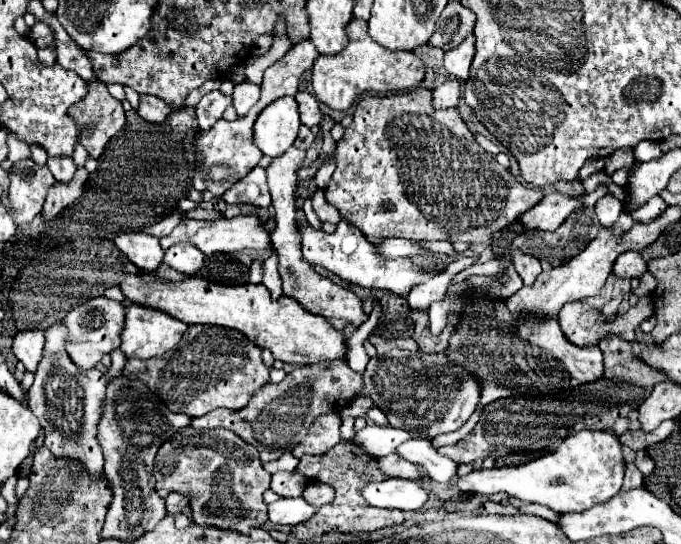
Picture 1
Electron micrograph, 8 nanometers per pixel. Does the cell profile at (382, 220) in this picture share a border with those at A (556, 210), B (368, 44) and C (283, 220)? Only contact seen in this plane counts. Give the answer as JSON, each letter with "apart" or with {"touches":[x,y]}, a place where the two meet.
{"A":{"touches":[531,206]},"B":{"touches":[392,93]},"C":"apart"}

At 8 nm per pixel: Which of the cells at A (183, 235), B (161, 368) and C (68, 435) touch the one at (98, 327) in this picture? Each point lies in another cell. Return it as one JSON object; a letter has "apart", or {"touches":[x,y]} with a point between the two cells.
{"A":"apart","B":"apart","C":{"touches":[68,354]}}

